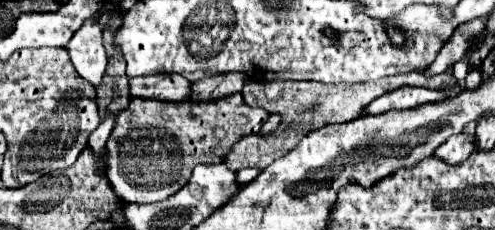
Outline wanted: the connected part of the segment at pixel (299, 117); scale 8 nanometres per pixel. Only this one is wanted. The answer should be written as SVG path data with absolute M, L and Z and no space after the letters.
M452 67L448 71L444 71L444 75L434 75L432 79L428 79L428 75L424 75L424 69L420 71L410 71L404 75L396 75L396 77L386 77L380 81L364 81L364 83L316 83L316 81L280 81L280 79L270 79L270 81L248 81L242 89L244 101L250 107L264 107L268 113L282 113L282 123L280 127L272 133L272 135L256 135L256 137L242 137L236 145L232 145L228 157L226 157L226 165L232 171L240 171L244 167L256 167L256 169L266 169L272 161L284 157L288 151L292 151L298 141L314 131L320 129L328 123L346 123L352 119L358 119L360 115L364 115L368 103L372 103L374 99L378 99L384 93L390 93L394 89L406 87L406 85L422 85L428 89L438 89L438 91L446 91L458 85L456 77L452 77Z

